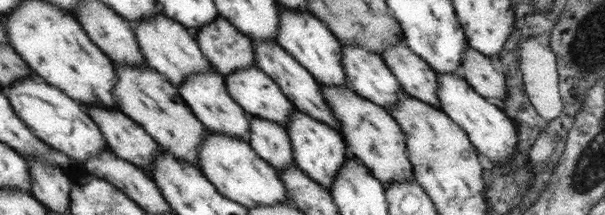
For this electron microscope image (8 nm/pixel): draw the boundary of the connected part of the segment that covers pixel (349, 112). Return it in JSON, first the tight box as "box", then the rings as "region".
{"box":[320,84,413,187],"region":[[[320,84],[321,94],[324,96],[326,103],[329,105],[331,112],[341,125],[341,133],[347,145],[349,154],[353,154],[362,164],[364,164],[376,179],[379,179],[386,187],[390,182],[401,182],[402,180],[409,180],[413,177],[413,165],[407,156],[406,136],[402,131],[398,122],[386,111],[381,105],[376,105],[372,101],[368,101],[360,97],[350,87],[339,88],[338,86],[327,86]]]}

